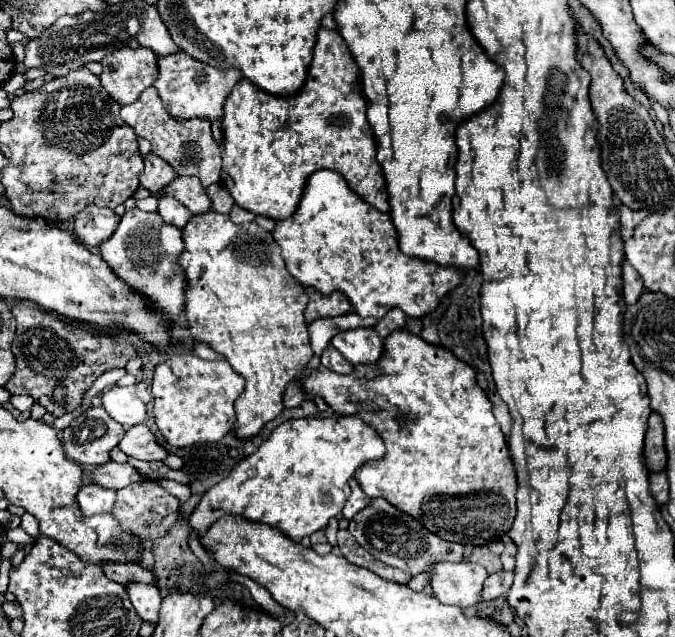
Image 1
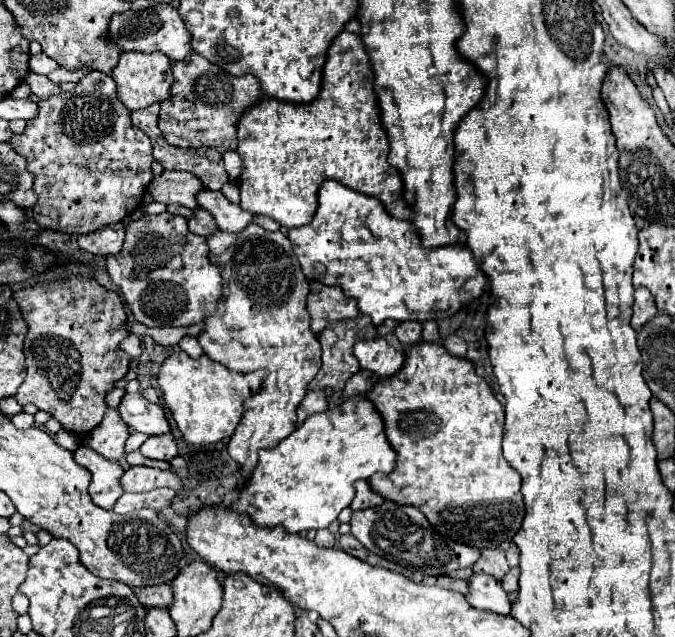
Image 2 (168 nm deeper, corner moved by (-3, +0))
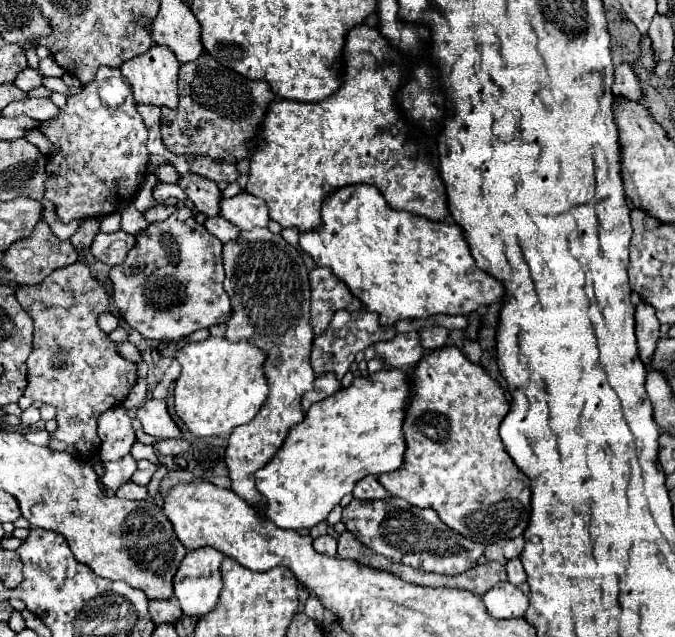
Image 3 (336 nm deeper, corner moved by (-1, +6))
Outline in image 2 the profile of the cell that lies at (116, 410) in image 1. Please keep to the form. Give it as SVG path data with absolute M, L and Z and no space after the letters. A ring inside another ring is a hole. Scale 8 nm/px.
M140 392L126 394L118 408L120 408L122 420L136 432L144 432L144 434L170 432L170 426L164 418L162 406L148 402Z

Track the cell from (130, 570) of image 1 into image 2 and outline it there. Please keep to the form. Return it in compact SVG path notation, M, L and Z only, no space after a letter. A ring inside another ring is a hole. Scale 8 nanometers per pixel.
M156 584L156 586L134 586L132 588L136 598L142 602L142 606L152 608L160 606L166 608L172 600L172 588L168 584Z

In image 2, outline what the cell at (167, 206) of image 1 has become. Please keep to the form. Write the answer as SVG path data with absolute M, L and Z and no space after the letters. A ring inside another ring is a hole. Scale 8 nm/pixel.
M194 208L194 216L188 218L188 230L206 238L212 232L216 232L218 228L214 224L214 218L204 208Z

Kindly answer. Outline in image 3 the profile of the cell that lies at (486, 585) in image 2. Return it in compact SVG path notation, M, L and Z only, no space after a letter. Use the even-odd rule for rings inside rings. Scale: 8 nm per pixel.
M502 582L484 594L484 604L494 618L524 618L528 608L528 596L514 584Z

